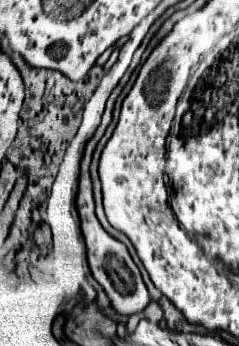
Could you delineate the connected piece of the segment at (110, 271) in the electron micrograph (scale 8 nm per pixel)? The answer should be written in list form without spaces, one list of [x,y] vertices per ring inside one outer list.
[[[81,173],[81,177],[79,177],[77,205],[79,205],[79,217],[81,217],[81,231],[83,231],[83,237],[87,243],[87,261],[89,261],[91,275],[105,289],[109,301],[117,313],[133,315],[133,313],[143,311],[147,307],[147,303],[151,301],[151,297],[147,293],[147,287],[141,279],[141,273],[139,273],[137,265],[133,263],[127,247],[121,241],[113,239],[103,229],[103,225],[99,223],[99,219],[95,215],[95,201],[93,201],[93,187],[91,187],[91,175],[89,173]]]

